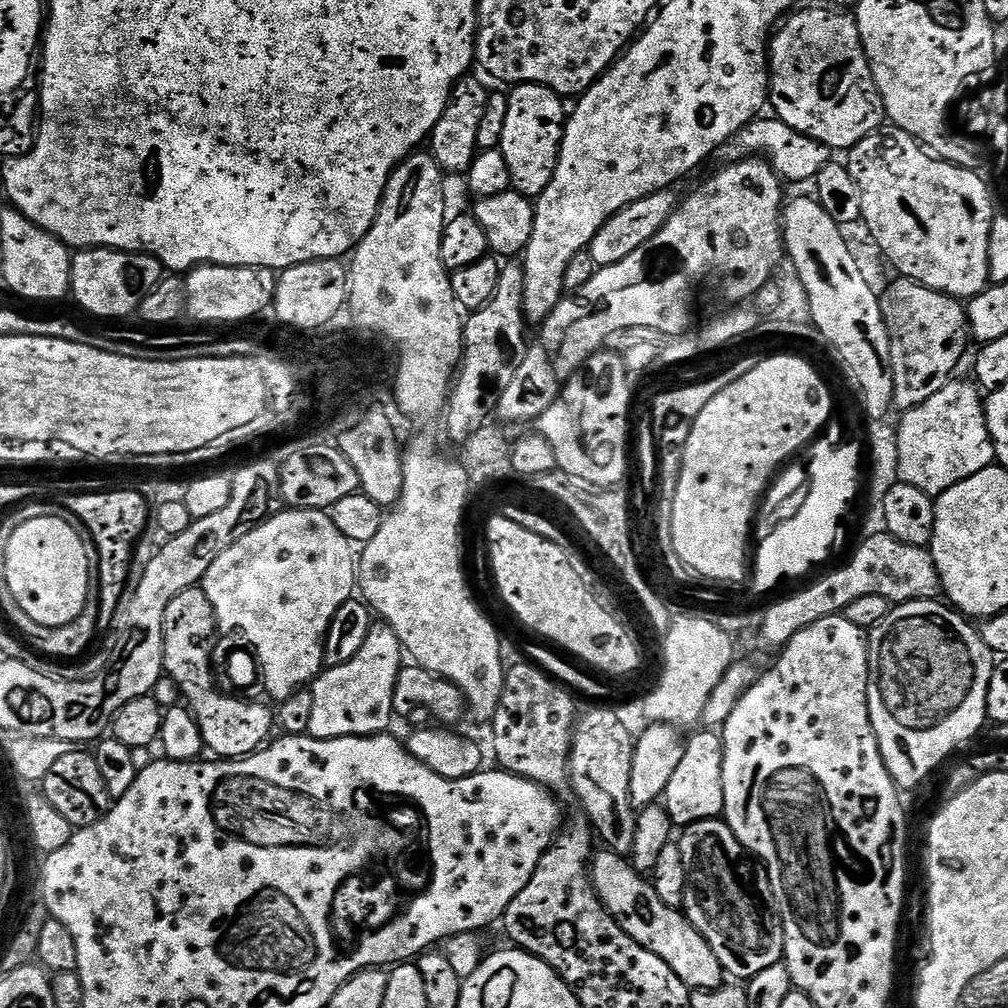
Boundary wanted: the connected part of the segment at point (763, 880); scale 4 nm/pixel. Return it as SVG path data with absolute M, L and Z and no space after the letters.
M723 819L703 820L687 825L684 837L678 840L682 850L682 862L686 866L684 907L682 909L690 923L700 931L702 938L710 942L710 950L718 958L725 973L740 982L753 980L762 970L781 963L784 959L784 931L776 906L772 903L772 887L768 874L759 860L738 842Z

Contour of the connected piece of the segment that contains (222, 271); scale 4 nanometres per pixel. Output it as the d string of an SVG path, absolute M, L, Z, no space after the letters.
M199 264L184 280L187 315L200 324L240 324L252 320L259 312L268 312L276 293L277 273L271 268L231 268L217 264Z

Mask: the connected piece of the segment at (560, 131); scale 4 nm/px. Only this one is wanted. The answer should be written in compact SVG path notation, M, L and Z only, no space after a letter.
M518 84L508 92L506 127L502 129L500 153L510 169L512 188L529 198L540 196L554 178L566 123L565 101L541 84Z

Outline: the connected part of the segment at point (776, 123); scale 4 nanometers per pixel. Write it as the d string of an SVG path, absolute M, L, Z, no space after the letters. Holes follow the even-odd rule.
M757 118L747 124L741 132L737 132L730 141L733 157L744 158L751 154L756 158L763 158L771 164L781 181L789 185L800 184L803 180L815 181L816 176L827 164L833 163L833 149L826 147L822 142L786 126L781 120ZM789 180L789 181L788 181Z

